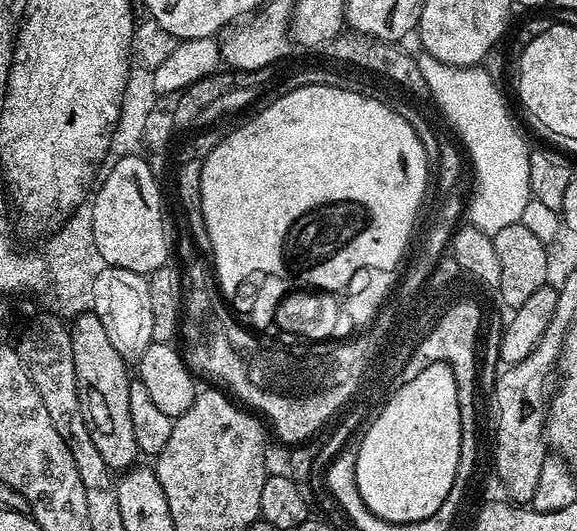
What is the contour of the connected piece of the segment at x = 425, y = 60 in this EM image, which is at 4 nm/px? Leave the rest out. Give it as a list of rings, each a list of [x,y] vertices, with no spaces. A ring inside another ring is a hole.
[[[427,53],[417,58],[417,64],[436,108],[445,113],[468,161],[473,161],[474,194],[469,202],[468,225],[494,234],[507,224],[519,222],[531,200],[527,169],[530,147],[517,131],[498,83],[480,65],[448,66]]]

